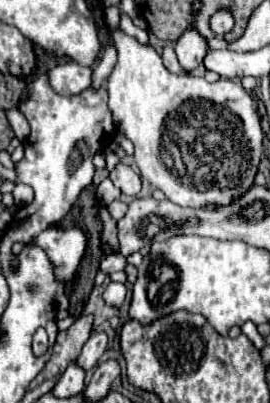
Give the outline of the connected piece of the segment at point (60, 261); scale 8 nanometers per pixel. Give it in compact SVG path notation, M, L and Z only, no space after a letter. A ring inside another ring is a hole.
M81 229L79 231L43 231L39 233L39 237L35 237L33 245L39 245L47 253L55 281L61 285L67 285L77 275L79 263L85 257L87 237Z

